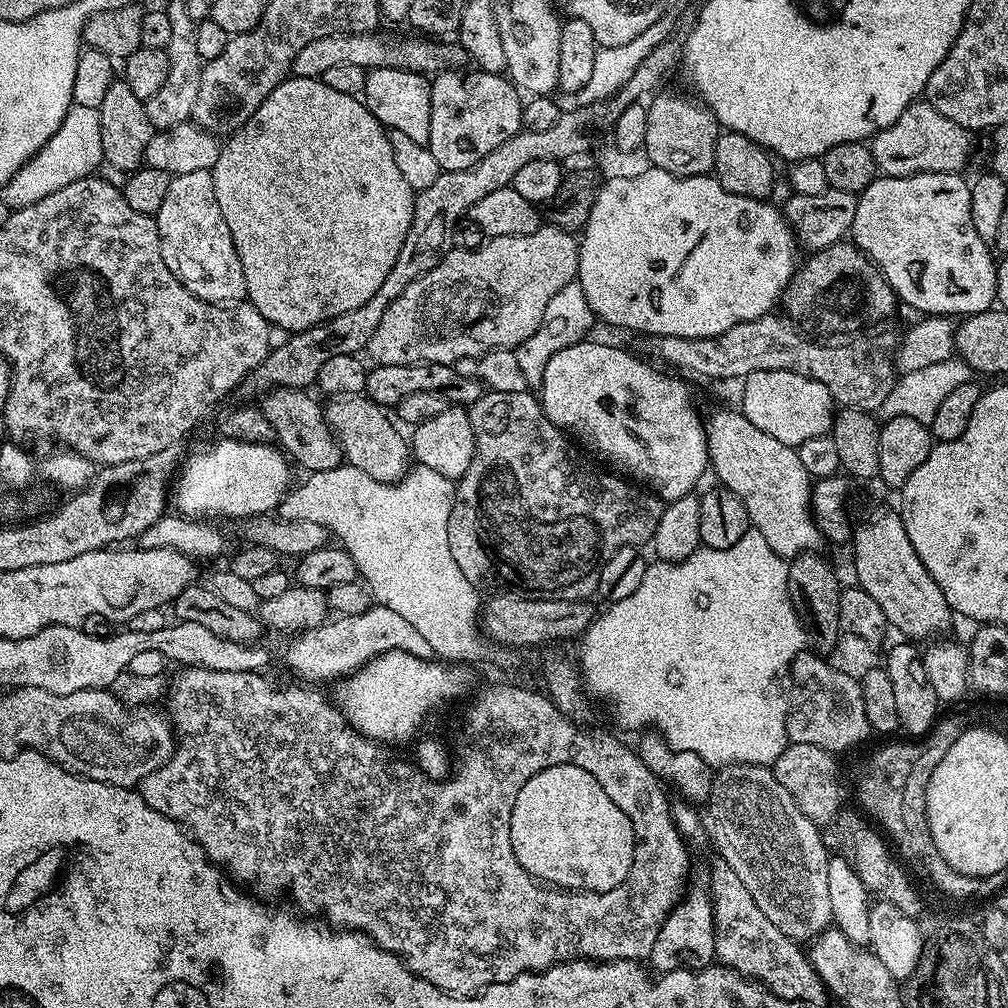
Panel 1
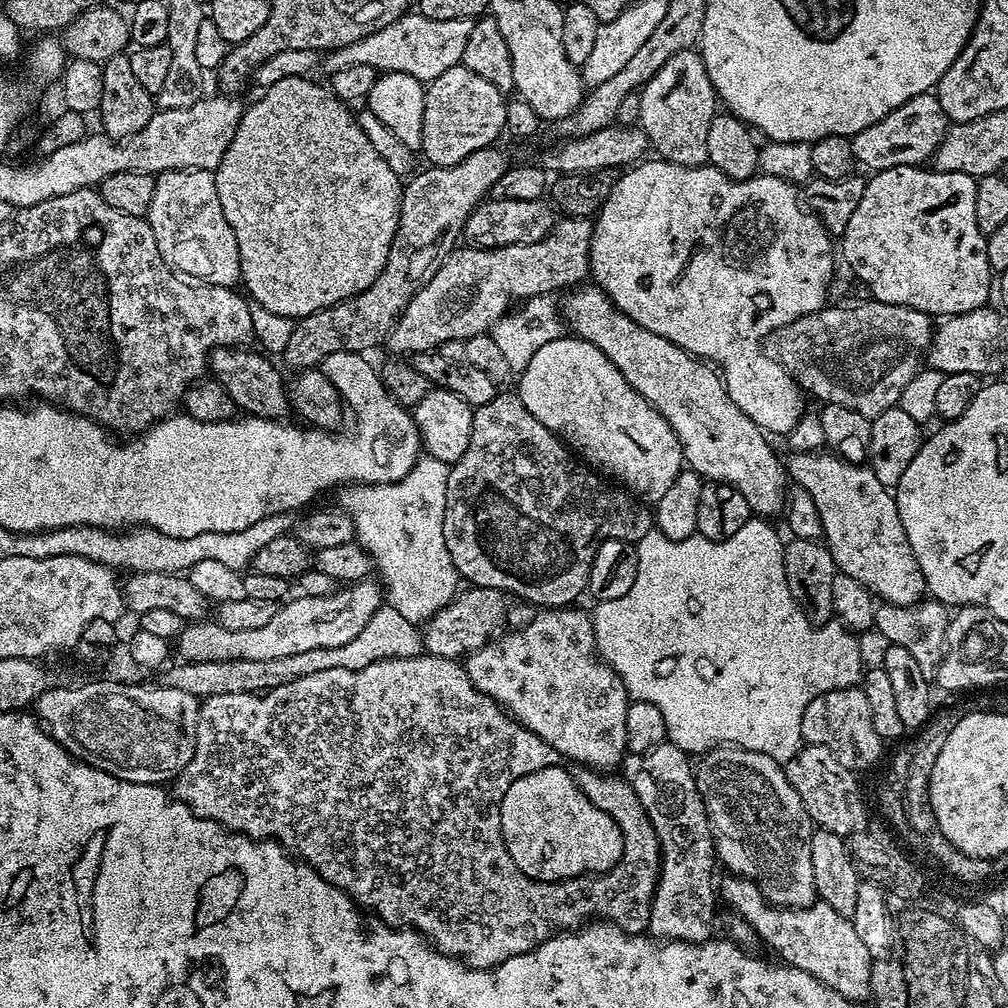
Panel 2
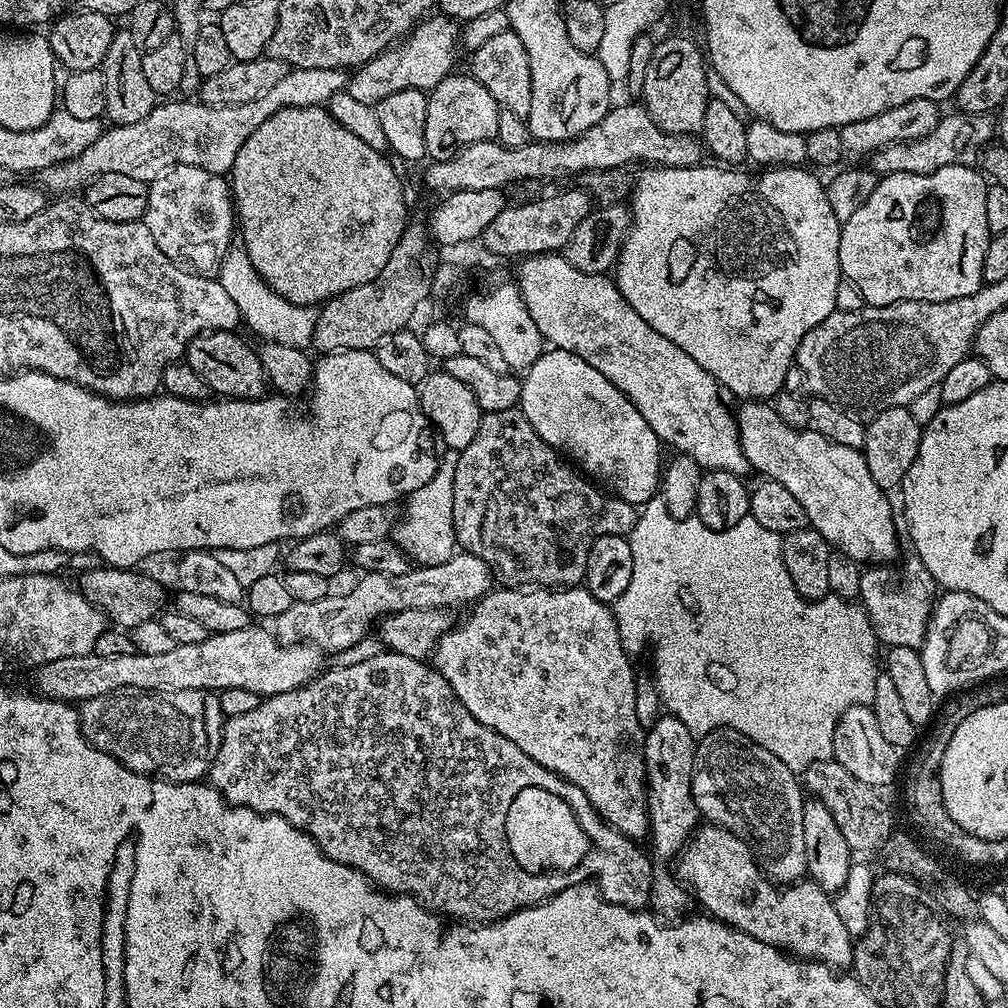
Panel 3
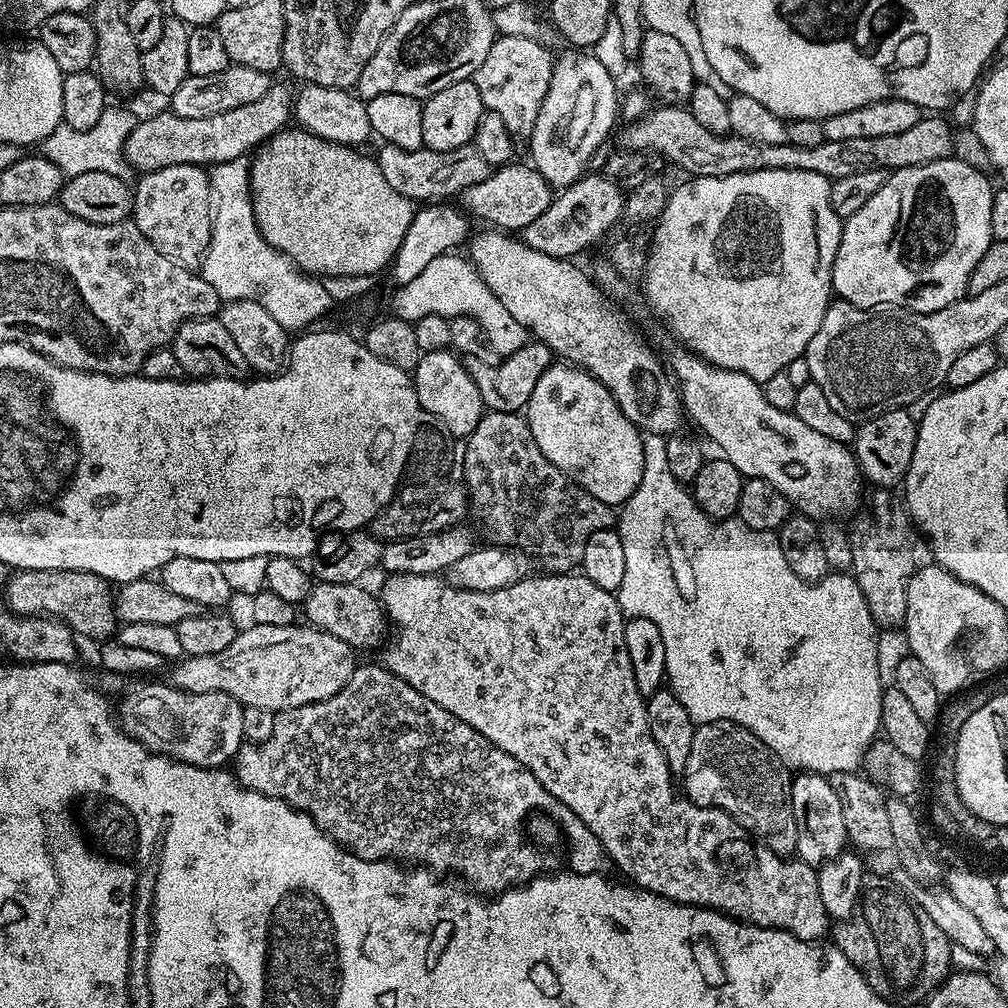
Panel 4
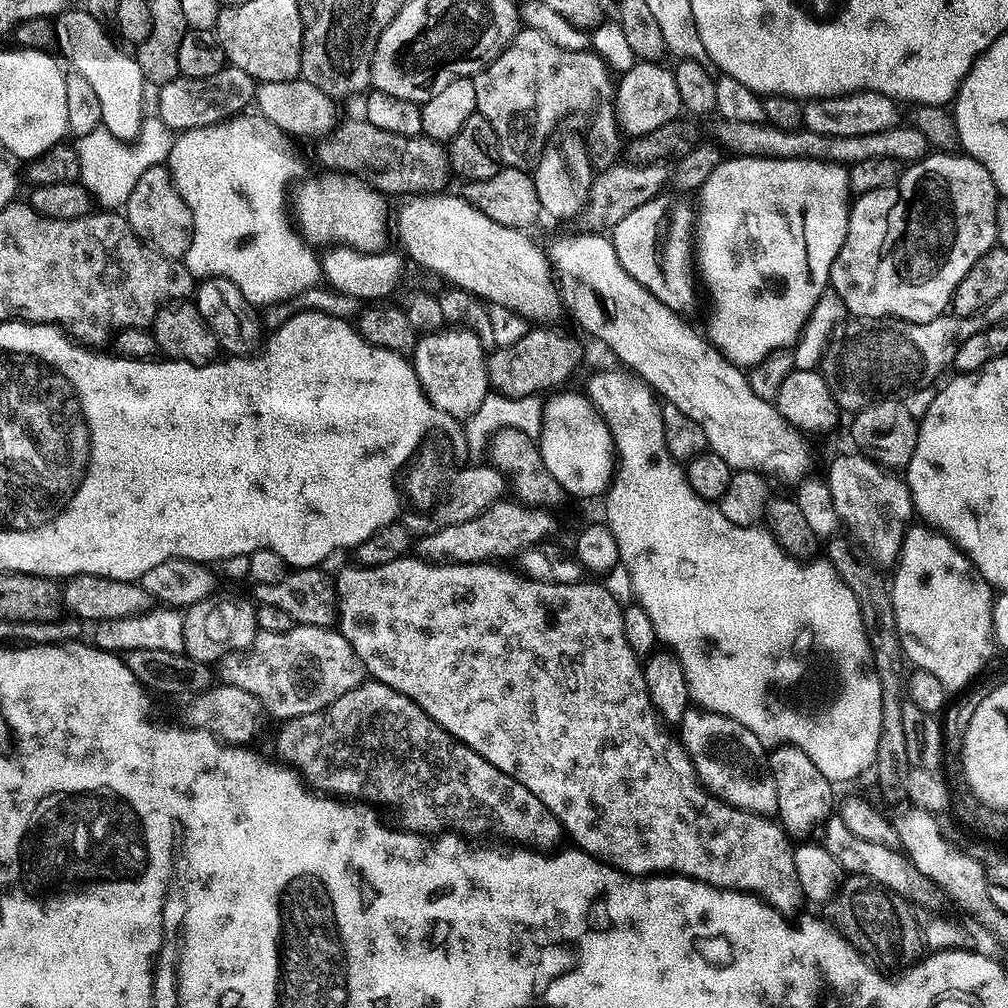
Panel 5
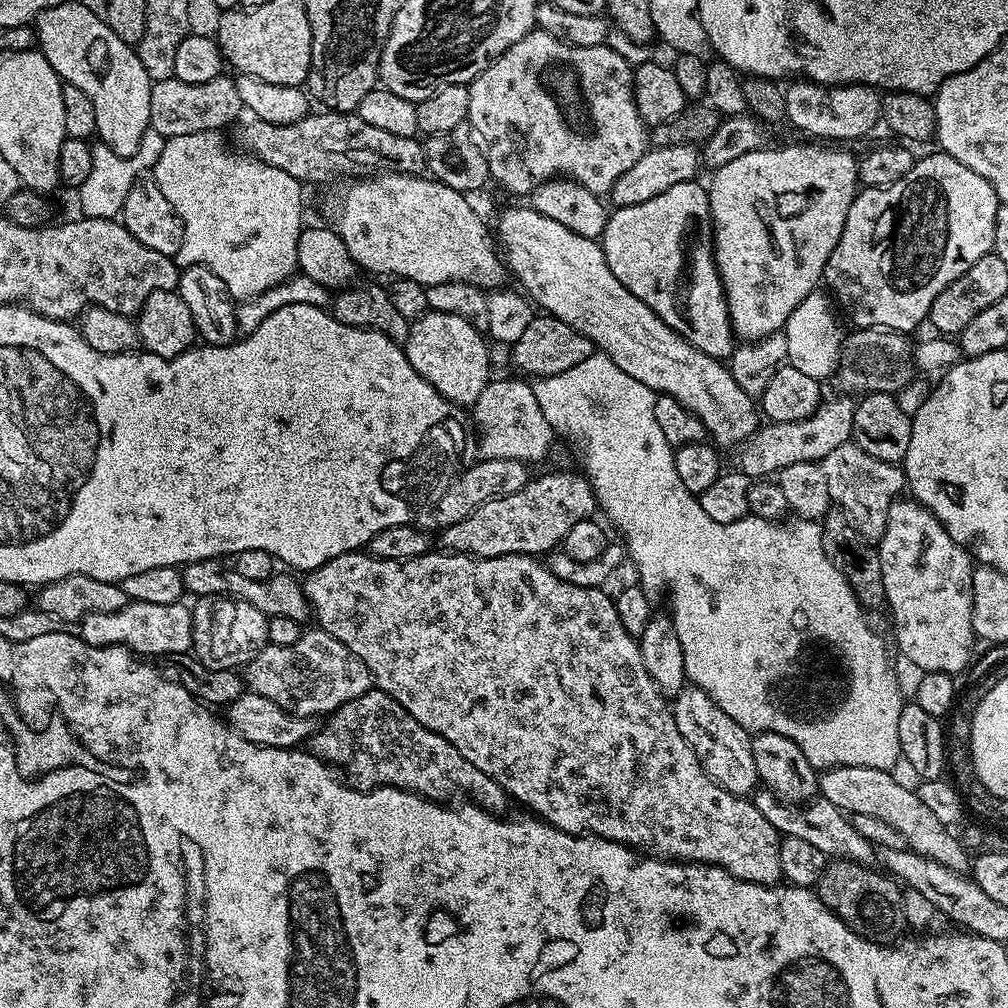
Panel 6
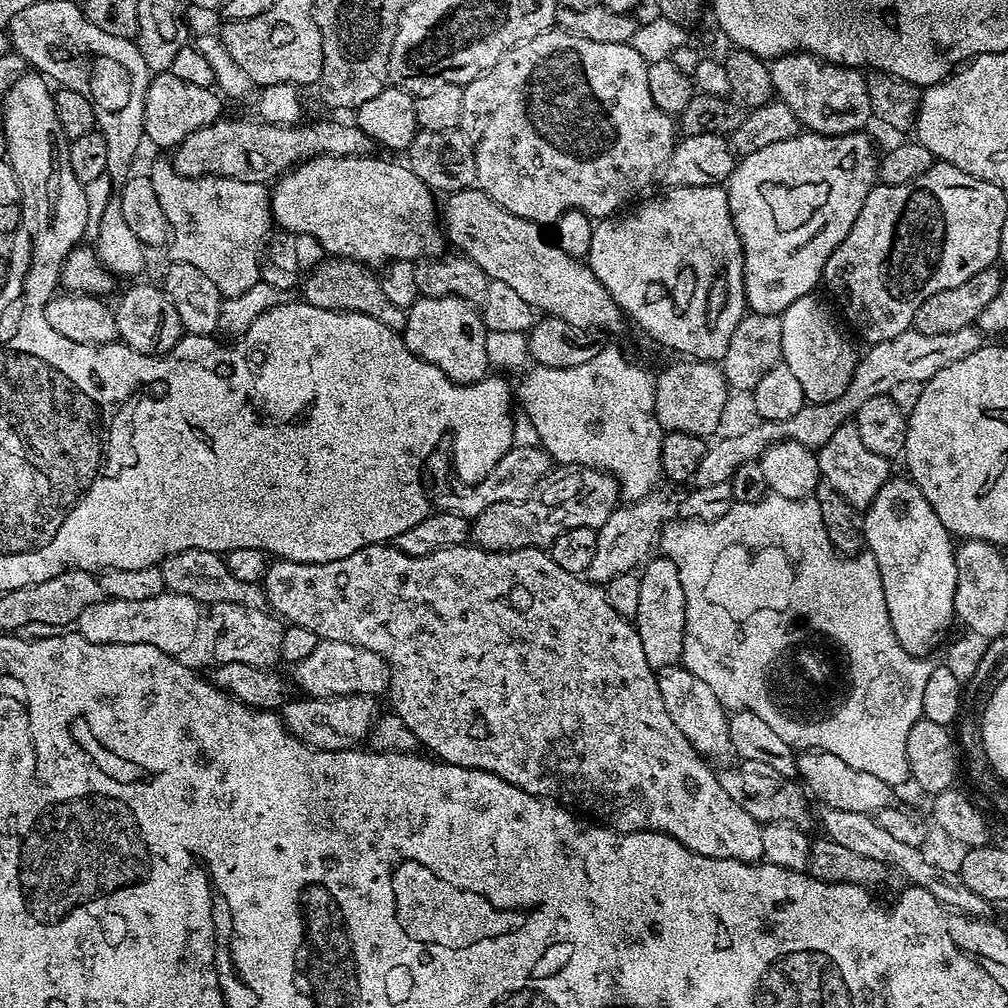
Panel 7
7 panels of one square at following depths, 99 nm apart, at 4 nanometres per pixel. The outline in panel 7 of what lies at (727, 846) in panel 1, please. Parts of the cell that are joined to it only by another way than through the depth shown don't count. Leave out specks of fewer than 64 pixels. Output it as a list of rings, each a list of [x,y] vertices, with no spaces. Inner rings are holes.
[[[683,666],[665,668],[659,673],[660,693],[662,702],[666,706],[666,714],[670,714],[670,722],[682,730],[686,742],[694,746],[694,750],[709,762],[724,760],[733,755],[730,742],[729,713],[718,702],[718,697],[712,693],[710,686],[702,682],[702,678],[690,674],[690,670]]]

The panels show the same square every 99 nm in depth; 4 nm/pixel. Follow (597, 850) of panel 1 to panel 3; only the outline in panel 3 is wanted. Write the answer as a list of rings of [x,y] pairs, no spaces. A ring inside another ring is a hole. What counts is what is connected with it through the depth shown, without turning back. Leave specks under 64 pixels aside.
[[[548,786],[524,788],[510,802],[506,814],[508,855],[528,872],[565,874],[572,872],[588,852],[588,836],[576,817],[576,812]]]

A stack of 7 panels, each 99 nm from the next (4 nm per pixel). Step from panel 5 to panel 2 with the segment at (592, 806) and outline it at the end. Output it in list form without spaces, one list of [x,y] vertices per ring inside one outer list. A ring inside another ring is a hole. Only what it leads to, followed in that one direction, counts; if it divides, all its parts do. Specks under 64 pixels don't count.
[[[565,606],[562,608],[550,608],[540,610],[536,617],[529,624],[521,626],[517,632],[509,631],[507,634],[501,635],[495,642],[479,648],[477,652],[471,653],[467,657],[466,667],[470,682],[482,694],[486,694],[491,700],[495,700],[513,720],[520,724],[525,724],[534,734],[538,734],[538,738],[542,738],[554,749],[557,757],[568,760],[577,760],[580,764],[589,764],[592,768],[608,768],[604,770],[616,770],[620,763],[623,762],[624,756],[628,752],[628,731],[626,730],[626,710],[630,703],[630,697],[626,686],[622,682],[622,678],[600,659],[599,652],[596,651],[596,634],[592,625],[591,615],[587,611],[576,608],[580,606]],[[731,874],[725,875],[725,877],[725,880],[719,881],[718,884],[719,899],[723,903],[725,900],[736,911],[735,915],[739,919],[745,920],[756,931],[757,937],[761,941],[766,940],[769,946],[780,955],[777,957],[783,963],[818,978],[818,982],[830,986],[830,990],[842,994],[842,998],[853,1002],[864,1000],[867,996],[869,999],[874,958],[866,950],[862,938],[858,938],[858,930],[854,930],[849,917],[838,914],[838,910],[832,909],[829,904],[823,902],[811,904],[808,908],[778,908],[764,899],[758,886],[752,880],[745,880],[742,876]]]

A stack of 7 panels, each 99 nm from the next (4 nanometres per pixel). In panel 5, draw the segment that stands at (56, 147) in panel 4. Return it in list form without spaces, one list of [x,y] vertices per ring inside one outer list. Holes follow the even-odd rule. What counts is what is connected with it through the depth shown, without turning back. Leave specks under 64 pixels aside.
[[[156,114],[145,115],[144,122],[140,125],[139,136],[131,143],[114,138],[114,134],[110,134],[102,126],[95,128],[90,134],[79,137],[74,144],[80,171],[79,183],[92,193],[103,209],[123,209],[127,205],[130,193],[134,191],[138,178],[142,178],[142,174],[150,170],[150,166],[158,166],[167,161],[173,139],[172,129],[166,127]]]

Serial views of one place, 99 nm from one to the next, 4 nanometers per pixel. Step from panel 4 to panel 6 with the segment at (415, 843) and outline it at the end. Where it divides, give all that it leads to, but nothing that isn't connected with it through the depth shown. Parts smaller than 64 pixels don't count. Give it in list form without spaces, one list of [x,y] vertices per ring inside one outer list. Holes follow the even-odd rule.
[[[379,690],[367,692],[346,702],[325,720],[328,721],[325,724],[321,723],[310,737],[312,755],[325,760],[329,766],[335,766],[355,787],[361,790],[385,786],[404,788],[407,792],[427,796],[429,800],[444,802],[447,801],[446,798],[451,792],[456,792],[461,788],[462,791],[472,795],[469,797],[475,803],[493,814],[503,813],[503,808],[510,804],[510,797],[504,791],[503,786],[491,780],[486,774],[482,774],[482,770],[478,770],[470,762],[462,759],[458,750],[450,742],[446,742],[446,738],[422,726],[422,722],[418,722],[418,718],[408,713],[390,694]]]

